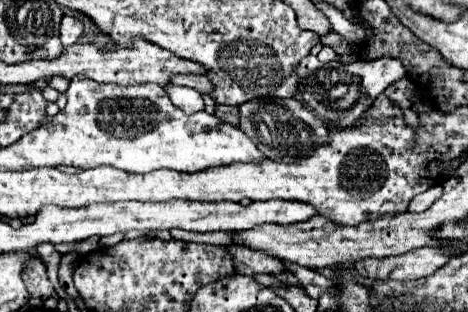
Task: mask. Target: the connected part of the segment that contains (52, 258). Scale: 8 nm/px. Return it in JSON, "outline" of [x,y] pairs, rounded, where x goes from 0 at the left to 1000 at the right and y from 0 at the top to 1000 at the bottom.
{"outline":[[[85,782],[77,788],[77,814],[81,827],[98,846],[98,865],[103,865],[103,891],[115,917],[124,917],[124,846],[128,846],[128,814],[115,801],[115,788],[107,782]]]}

